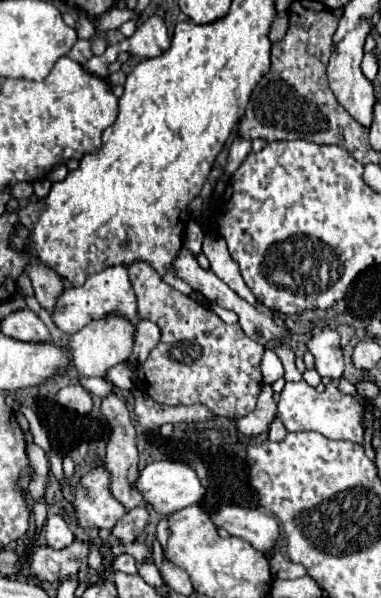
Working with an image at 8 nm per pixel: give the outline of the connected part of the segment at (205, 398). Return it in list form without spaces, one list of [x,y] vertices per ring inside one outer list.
[[[148,262],[130,264],[128,276],[132,280],[132,288],[138,298],[138,318],[152,320],[162,330],[162,338],[158,346],[148,354],[146,362],[140,364],[136,370],[136,388],[164,406],[204,404],[216,416],[224,416],[224,418],[248,416],[256,408],[256,398],[262,390],[260,360],[264,354],[264,346],[244,336],[244,330],[240,328],[240,324],[222,322],[210,308],[204,308],[190,296],[184,296],[176,288],[168,286]]]

